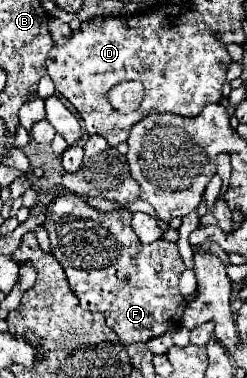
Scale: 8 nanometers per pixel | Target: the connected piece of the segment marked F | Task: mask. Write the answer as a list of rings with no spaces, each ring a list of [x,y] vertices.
[[[57,196],[47,208],[45,230],[49,232],[51,240],[51,254],[61,262],[69,286],[73,294],[79,298],[81,308],[89,312],[101,312],[107,320],[107,326],[119,336],[123,346],[135,342],[147,342],[157,338],[169,330],[181,326],[181,312],[185,310],[185,300],[179,292],[179,276],[185,270],[185,264],[179,256],[175,242],[157,240],[149,246],[143,246],[137,234],[131,228],[131,212],[127,208],[119,208],[113,212],[97,212],[95,208],[87,206],[79,196]]]

